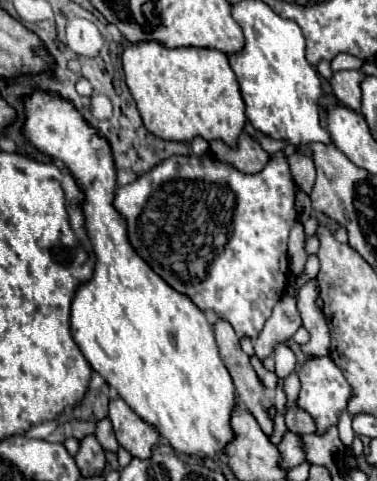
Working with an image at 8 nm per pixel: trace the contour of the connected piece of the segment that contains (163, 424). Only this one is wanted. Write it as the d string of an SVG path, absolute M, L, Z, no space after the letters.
M33 93L33 97L25 99L25 111L27 121L23 131L29 143L41 153L61 159L85 191L85 227L89 231L97 263L93 279L77 289L71 305L71 333L77 347L93 371L97 371L145 423L153 425L179 455L187 455L197 461L227 461L225 447L235 439L231 427L231 413L237 407L233 379L219 357L213 327L207 323L203 311L199 311L189 297L173 291L159 275L155 275L129 245L125 221L113 207L117 171L107 141L97 137L69 101L61 101L53 95Z

